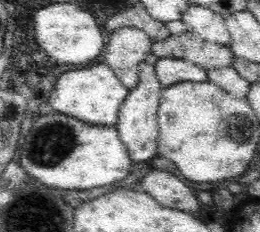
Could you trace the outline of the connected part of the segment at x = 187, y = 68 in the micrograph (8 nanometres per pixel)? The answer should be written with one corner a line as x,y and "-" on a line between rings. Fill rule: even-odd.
162,58
155,63
155,70
164,88
182,82
208,82
207,70
195,63
174,58

